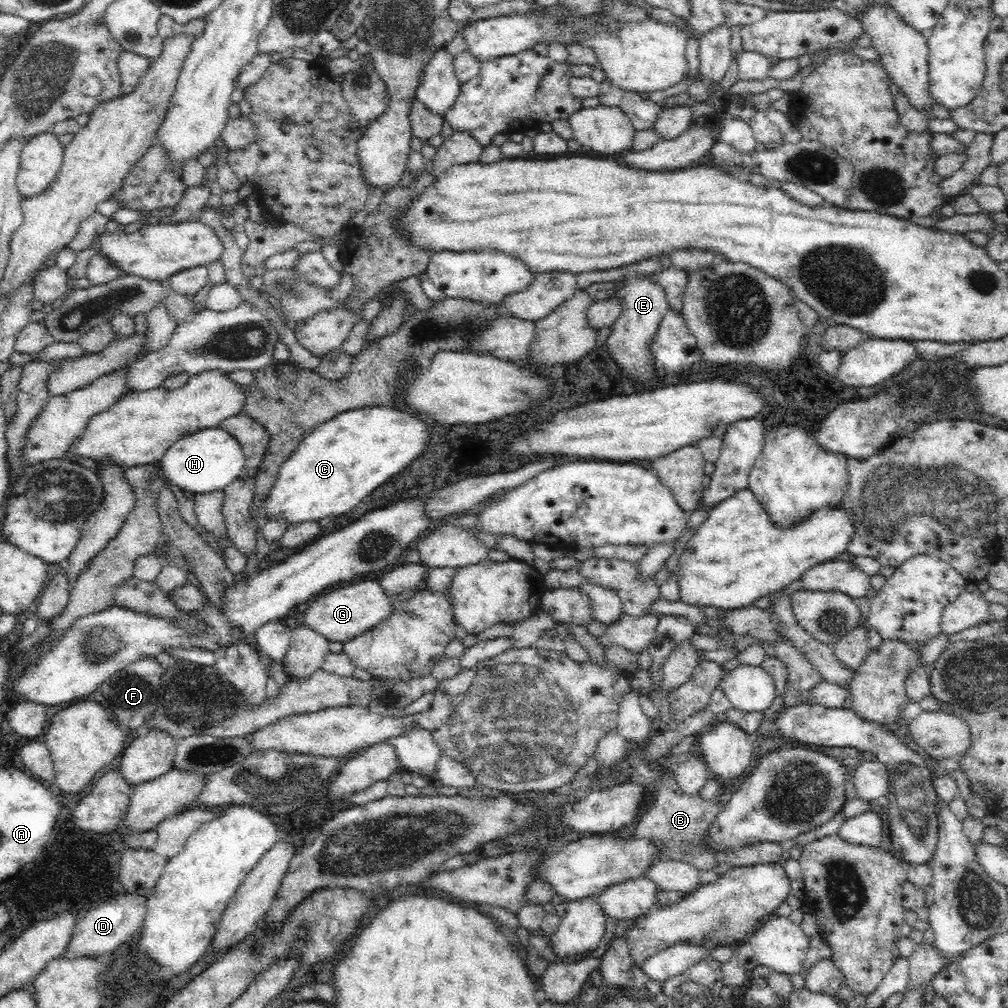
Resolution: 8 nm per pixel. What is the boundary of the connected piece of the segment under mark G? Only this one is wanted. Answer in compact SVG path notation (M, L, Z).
M360 582L345 586L312 602L304 610L304 625L326 637L329 642L345 643L386 620L392 612L391 599L379 586L379 582Z

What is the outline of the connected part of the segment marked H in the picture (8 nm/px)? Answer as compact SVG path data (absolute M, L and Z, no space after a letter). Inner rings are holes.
M220 426L197 430L178 440L164 452L163 458L157 464L168 484L174 483L182 491L187 490L191 494L206 494L223 490L239 479L245 459L238 440Z

